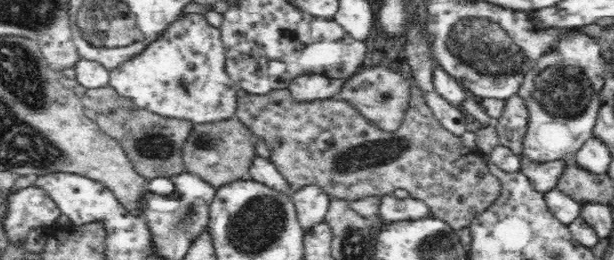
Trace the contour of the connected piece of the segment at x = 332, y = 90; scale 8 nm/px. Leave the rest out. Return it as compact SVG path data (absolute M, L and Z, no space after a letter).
M306 74L296 77L289 86L290 96L296 101L317 101L324 99L338 99L343 81L328 78L322 74Z

